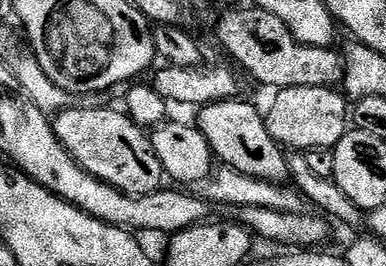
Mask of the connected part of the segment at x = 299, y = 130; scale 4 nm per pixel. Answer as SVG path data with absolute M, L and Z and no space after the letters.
M321 86L280 88L275 101L265 112L269 134L277 137L284 149L305 153L313 148L335 149L349 131L349 100L342 91Z

